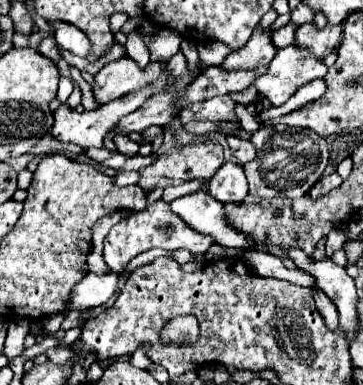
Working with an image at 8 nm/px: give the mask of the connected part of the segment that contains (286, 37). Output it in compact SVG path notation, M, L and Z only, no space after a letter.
M286 24L284 28L272 32L272 44L276 48L286 48L286 46L294 44L294 30L296 30L294 24Z

